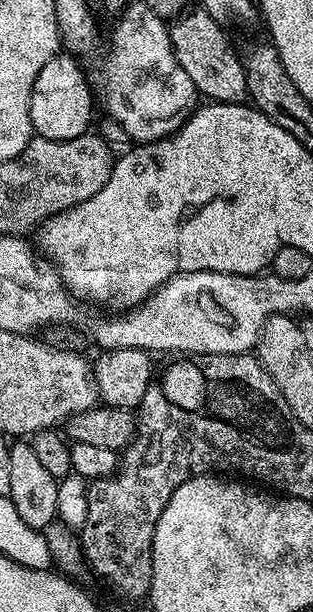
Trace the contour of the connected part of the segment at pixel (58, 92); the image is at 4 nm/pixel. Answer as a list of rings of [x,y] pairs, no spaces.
[[[59,52],[35,76],[31,92],[31,124],[34,131],[42,138],[71,140],[90,129],[89,121],[93,118],[93,94],[89,91],[89,82],[81,71],[76,57],[68,52]]]

